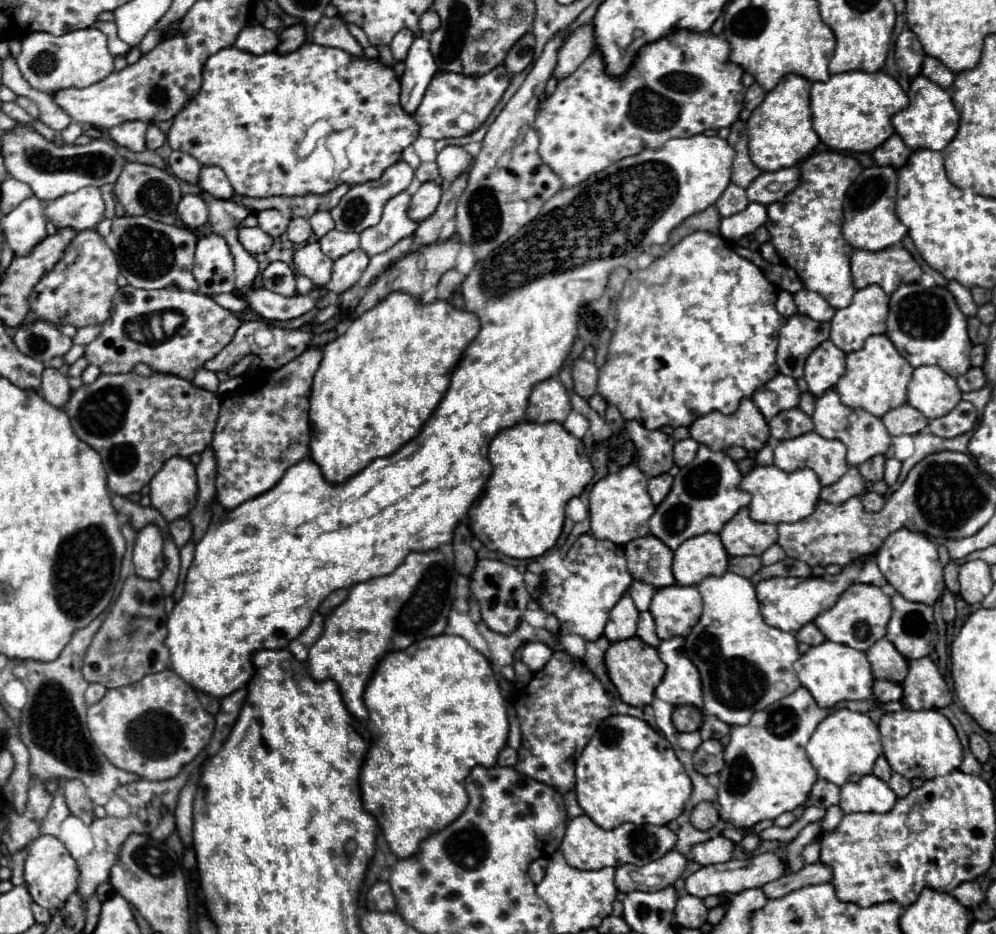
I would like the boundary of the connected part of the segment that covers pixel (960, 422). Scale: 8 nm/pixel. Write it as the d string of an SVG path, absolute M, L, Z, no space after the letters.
M960 402L952 412L948 412L946 416L942 418L936 418L928 424L930 432L936 434L936 436L942 436L942 438L954 438L954 436L960 436L964 432L970 432L974 426L976 426L976 420L978 420L978 414L976 414L976 408L970 404L970 402Z

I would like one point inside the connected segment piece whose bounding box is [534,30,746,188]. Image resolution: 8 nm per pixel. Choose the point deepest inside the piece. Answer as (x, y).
(684, 83)

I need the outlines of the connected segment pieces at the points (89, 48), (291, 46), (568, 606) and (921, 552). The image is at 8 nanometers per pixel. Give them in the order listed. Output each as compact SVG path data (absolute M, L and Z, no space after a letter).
M94 26L64 36L32 32L22 40L22 52L16 62L26 82L46 94L56 92L56 88L86 88L114 72L114 58L106 48L106 36Z
M302 24L290 26L280 32L280 44L276 46L276 54L290 54L298 50L306 42L306 32Z
M582 534L568 550L564 564L570 576L560 578L558 574L544 572L540 584L542 592L536 602L540 604L542 612L554 614L558 618L562 636L578 634L584 640L594 642L602 636L610 610L632 584L632 576L626 568L624 550L610 540L598 540L592 534Z
M900 528L892 532L876 552L876 564L886 580L900 592L906 600L916 600L922 604L934 604L944 592L944 578L942 578L942 564L938 560L936 544L920 532Z

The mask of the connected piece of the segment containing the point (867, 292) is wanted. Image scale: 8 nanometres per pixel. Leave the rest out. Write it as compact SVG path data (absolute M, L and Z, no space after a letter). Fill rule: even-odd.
M876 284L856 290L852 304L846 308L836 310L832 322L830 322L830 340L844 352L854 352L864 346L864 340L872 334L884 334L886 332L886 318L888 318L888 302L890 296Z

